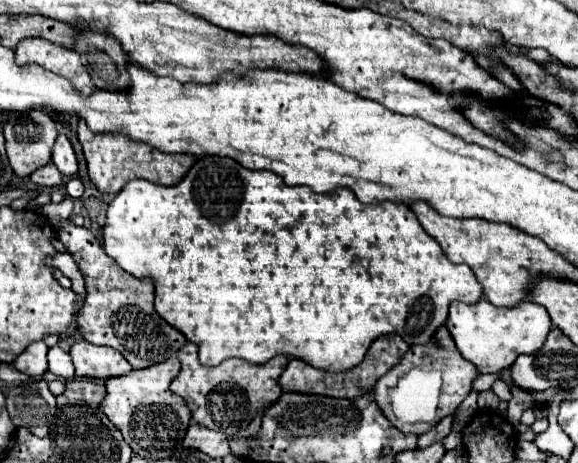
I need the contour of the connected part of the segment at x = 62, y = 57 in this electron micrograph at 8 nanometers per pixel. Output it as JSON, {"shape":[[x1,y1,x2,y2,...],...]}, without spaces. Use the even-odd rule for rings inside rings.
{"shape":[[22,39,16,45,16,63,24,65,24,63,38,63,44,69,58,73,66,79,72,81,72,85,82,93,82,95,90,95,94,89,92,77,86,71,82,57,78,51,68,49,64,45,52,43,48,39]]}

